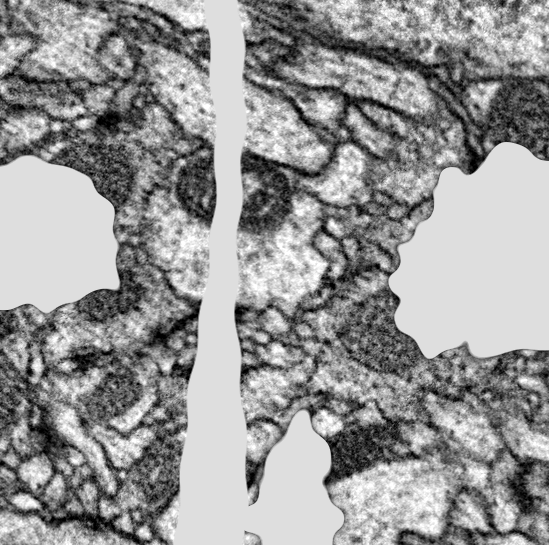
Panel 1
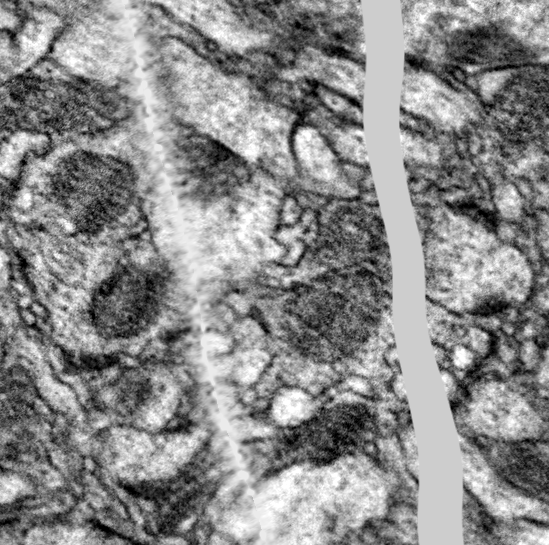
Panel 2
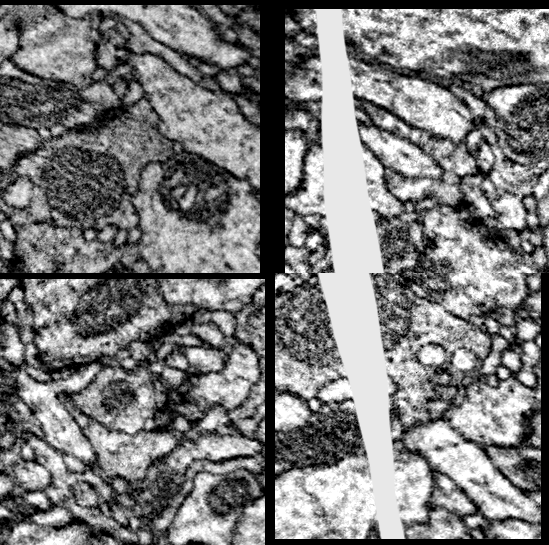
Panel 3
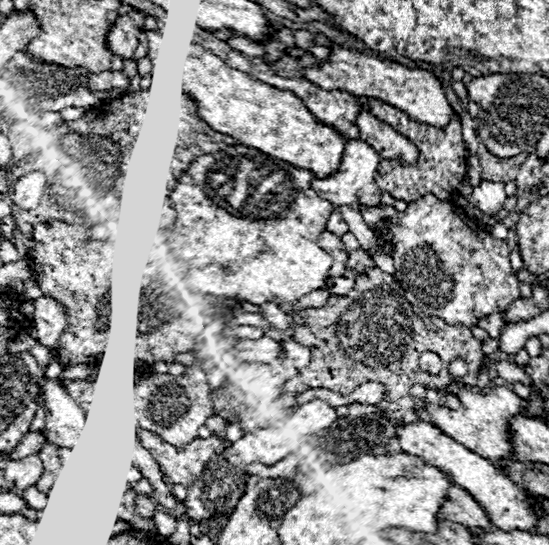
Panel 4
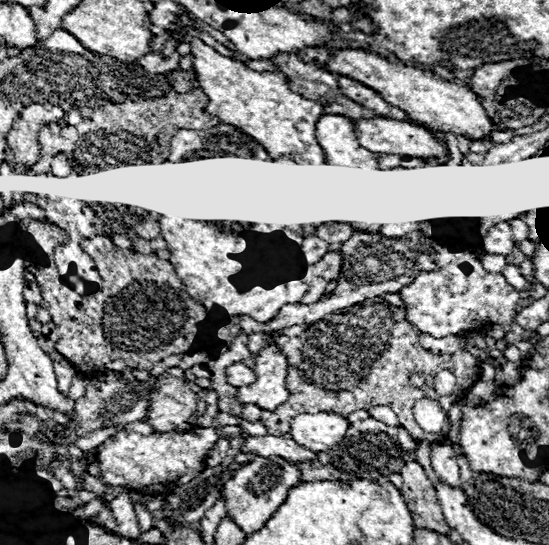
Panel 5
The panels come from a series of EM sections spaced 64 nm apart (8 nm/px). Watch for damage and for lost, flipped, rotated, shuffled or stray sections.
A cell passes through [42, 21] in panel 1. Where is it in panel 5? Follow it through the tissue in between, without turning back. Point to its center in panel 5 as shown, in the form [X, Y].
[115, 24]

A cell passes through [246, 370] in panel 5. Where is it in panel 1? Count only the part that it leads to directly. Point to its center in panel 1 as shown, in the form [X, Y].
[278, 355]

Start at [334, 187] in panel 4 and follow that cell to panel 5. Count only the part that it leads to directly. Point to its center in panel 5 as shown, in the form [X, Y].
[337, 136]

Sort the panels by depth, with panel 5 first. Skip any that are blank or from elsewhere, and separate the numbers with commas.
5, 2, 3, 4, 1

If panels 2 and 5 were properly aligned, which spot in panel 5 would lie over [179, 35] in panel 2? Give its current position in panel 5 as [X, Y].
[199, 34]

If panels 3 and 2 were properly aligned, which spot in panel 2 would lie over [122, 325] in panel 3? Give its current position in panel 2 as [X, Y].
[141, 327]

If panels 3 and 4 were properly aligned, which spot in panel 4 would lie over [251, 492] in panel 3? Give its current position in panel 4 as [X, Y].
[295, 492]

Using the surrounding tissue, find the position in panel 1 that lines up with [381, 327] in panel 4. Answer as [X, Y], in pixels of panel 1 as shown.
[386, 330]

